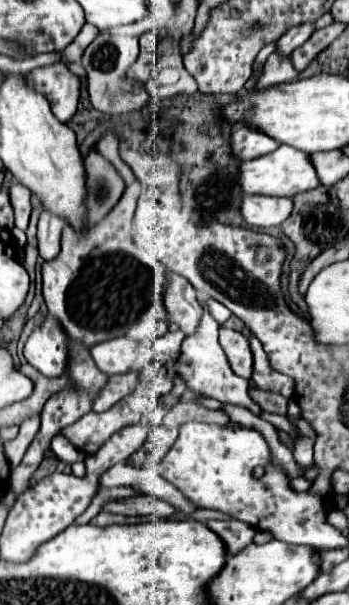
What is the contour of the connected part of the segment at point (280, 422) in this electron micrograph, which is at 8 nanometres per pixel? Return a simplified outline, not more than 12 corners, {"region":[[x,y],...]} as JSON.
{"region":[[263,411],[260,417],[290,435],[296,427],[287,416]]}

